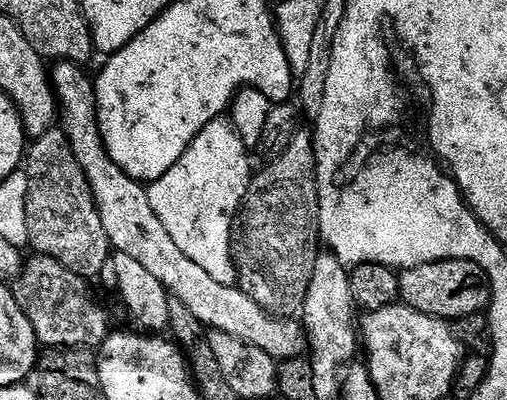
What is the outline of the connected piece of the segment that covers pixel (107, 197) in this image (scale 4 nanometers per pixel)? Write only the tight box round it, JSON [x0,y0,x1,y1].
[49,62,309,361]

